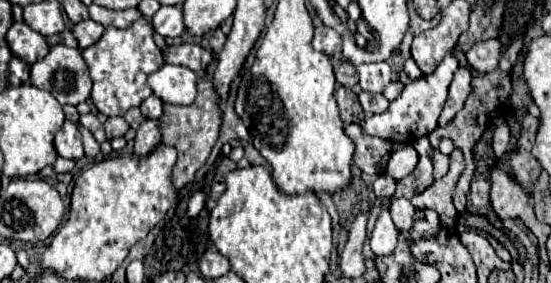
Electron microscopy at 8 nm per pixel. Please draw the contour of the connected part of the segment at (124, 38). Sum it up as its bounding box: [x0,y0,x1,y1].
[80,16,164,116]

